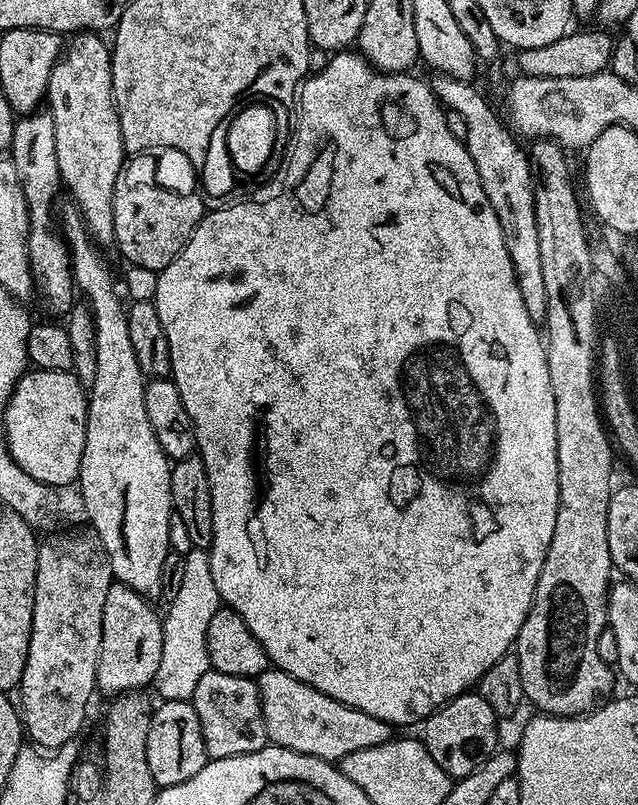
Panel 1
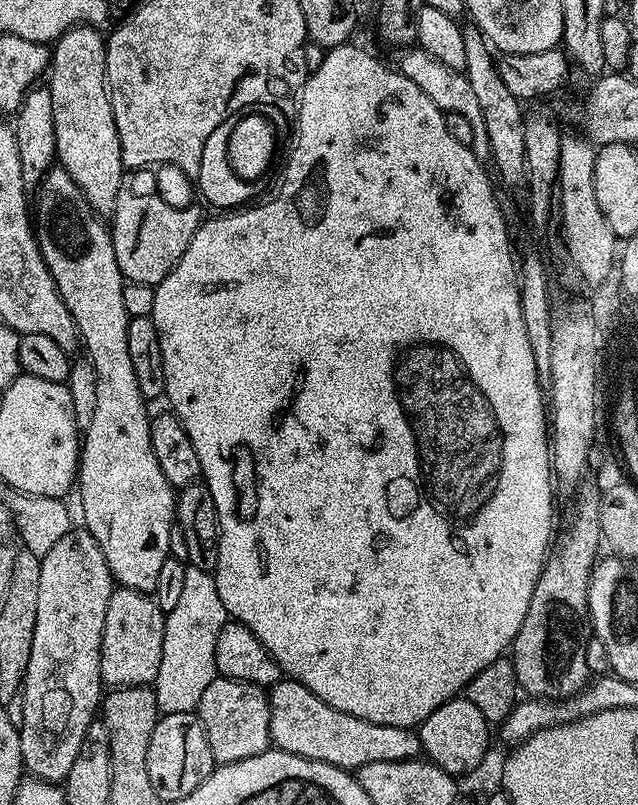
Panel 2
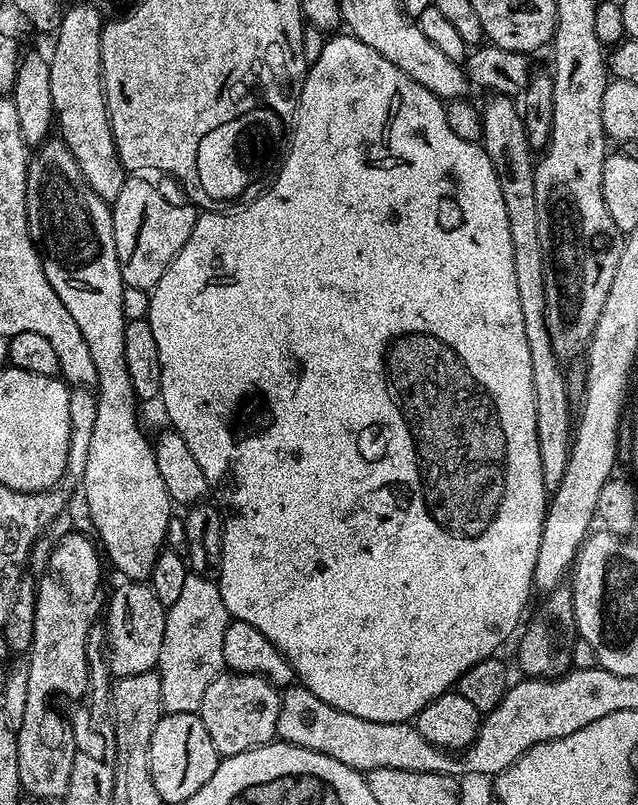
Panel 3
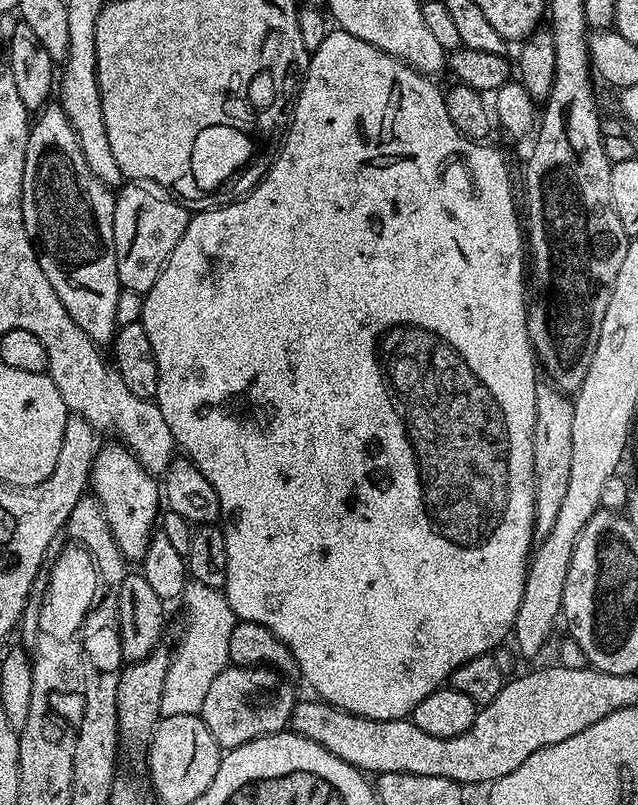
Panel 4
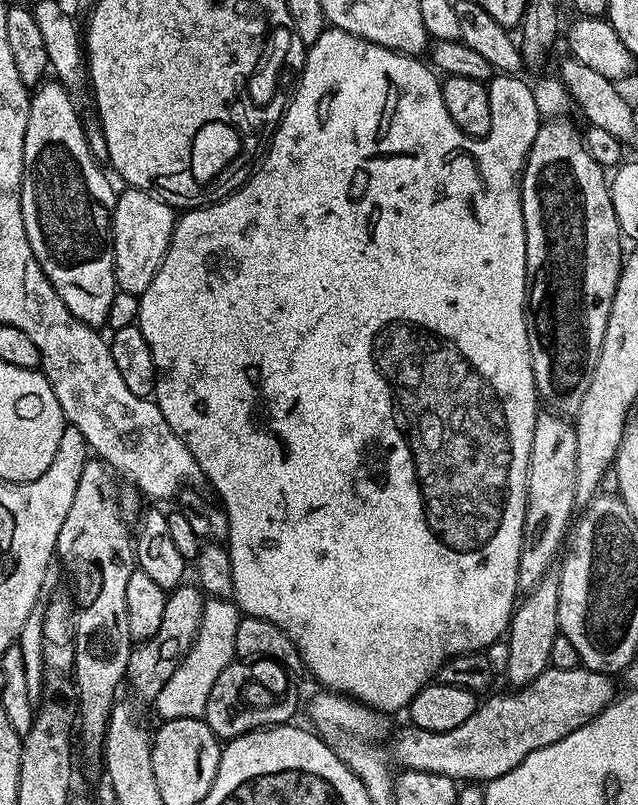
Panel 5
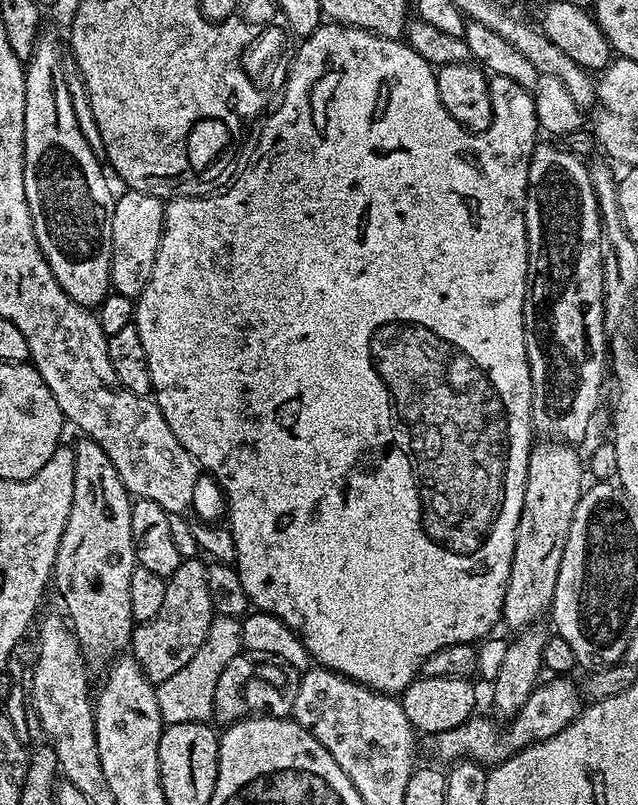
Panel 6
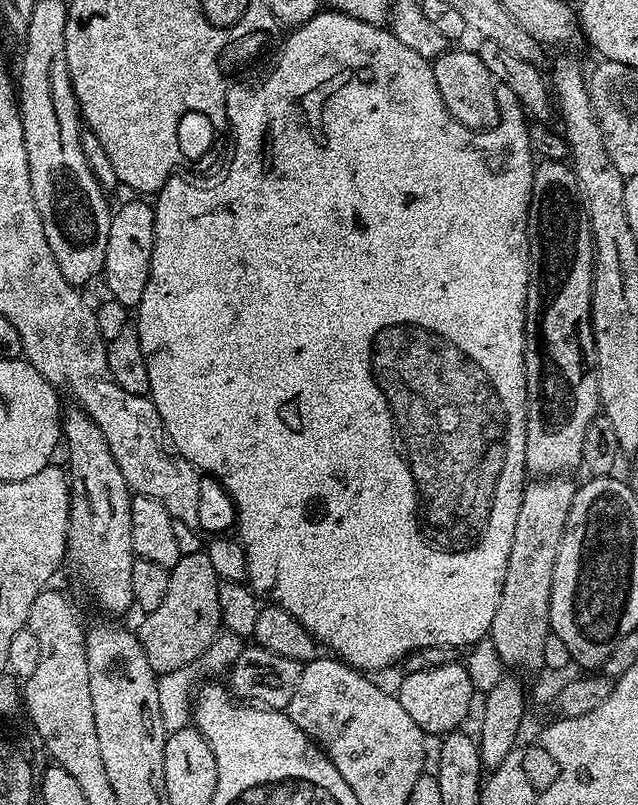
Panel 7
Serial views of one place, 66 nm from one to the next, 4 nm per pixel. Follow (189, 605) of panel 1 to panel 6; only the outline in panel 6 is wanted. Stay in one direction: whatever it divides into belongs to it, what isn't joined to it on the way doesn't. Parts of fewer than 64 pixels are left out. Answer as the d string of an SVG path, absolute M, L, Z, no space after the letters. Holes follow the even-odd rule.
M215 615L207 641L199 648L194 658L178 674L174 674L174 678L168 678L166 682L157 685L158 708L165 725L182 725L186 722L207 723L214 714L213 696L219 675L225 670L227 663L241 655L242 649L240 620Z

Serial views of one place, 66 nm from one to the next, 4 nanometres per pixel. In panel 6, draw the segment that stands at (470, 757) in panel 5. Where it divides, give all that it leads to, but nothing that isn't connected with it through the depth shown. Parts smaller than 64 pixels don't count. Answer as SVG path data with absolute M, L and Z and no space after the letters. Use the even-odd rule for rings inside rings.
M568 678L546 680L534 690L534 694L530 694L530 698L526 698L526 706L522 706L522 710L507 721L508 728L499 728L494 721L476 714L462 726L454 726L454 730L435 733L437 754L447 762L475 760L477 764L495 766L510 759L515 752L540 740L554 738L554 734L566 730L566 726L570 726L570 722L574 722L582 711L581 689L577 685L575 688Z

